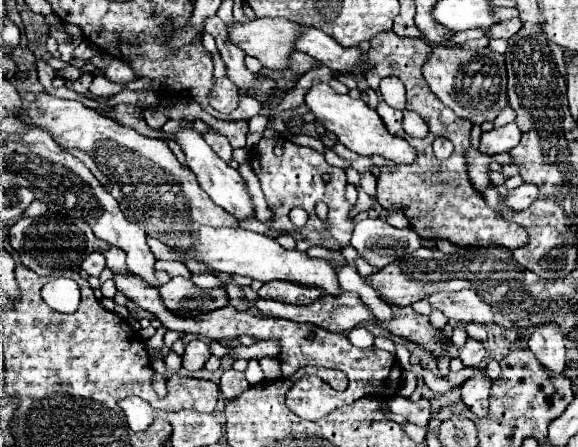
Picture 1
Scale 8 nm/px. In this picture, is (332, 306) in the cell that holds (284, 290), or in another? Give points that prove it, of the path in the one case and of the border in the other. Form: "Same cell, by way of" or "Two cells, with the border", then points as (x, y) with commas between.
Two cells, with the border (259, 297), (261, 299), (270, 299), (274, 302), (288, 303), (290, 306), (305, 306), (317, 302), (317, 299), (323, 297), (324, 294)

